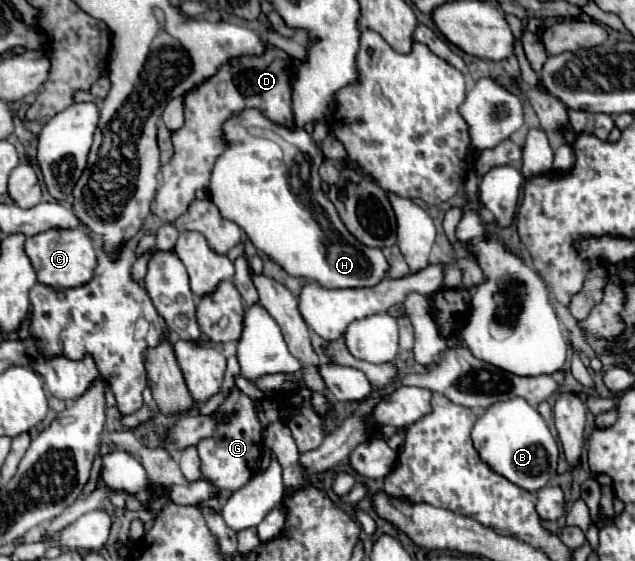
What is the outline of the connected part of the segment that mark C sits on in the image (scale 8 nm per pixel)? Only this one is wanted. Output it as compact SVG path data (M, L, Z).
M83 227L75 229L49 229L45 233L27 237L25 251L37 271L37 281L51 287L79 287L91 281L97 265L97 251L91 237Z

